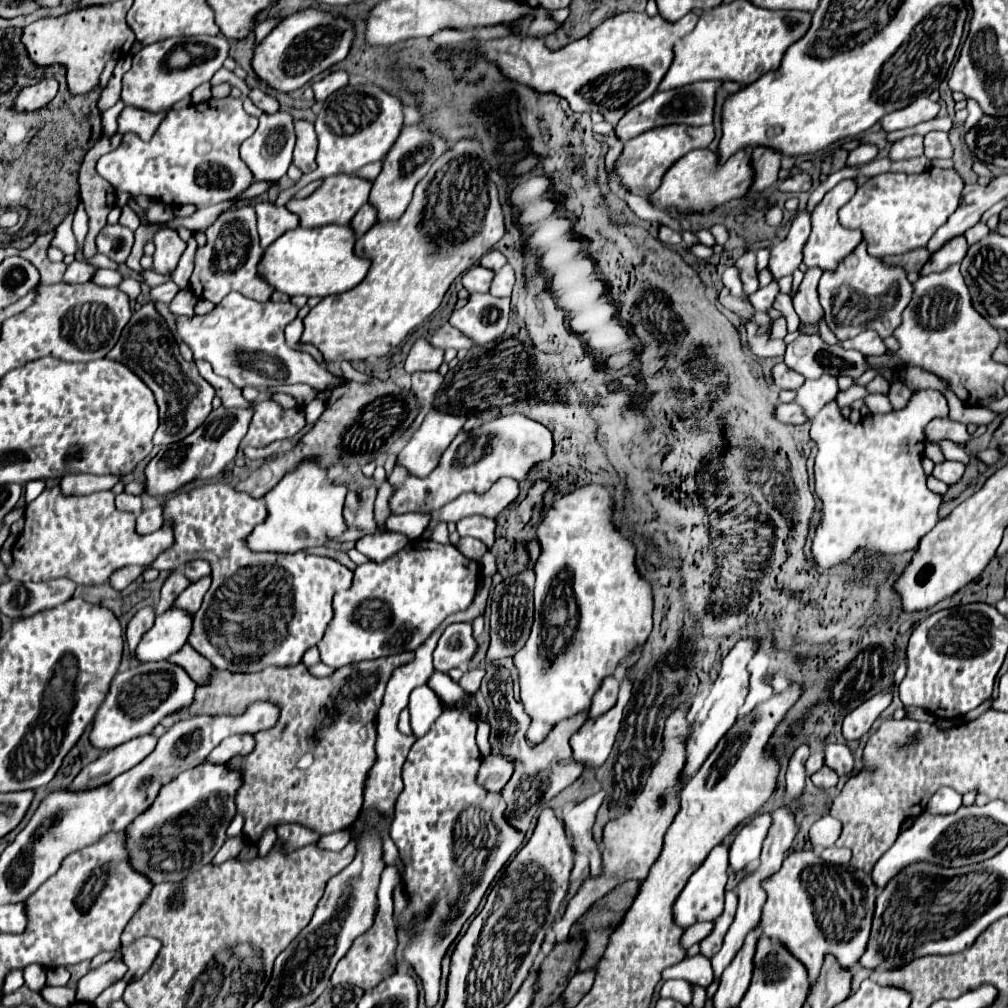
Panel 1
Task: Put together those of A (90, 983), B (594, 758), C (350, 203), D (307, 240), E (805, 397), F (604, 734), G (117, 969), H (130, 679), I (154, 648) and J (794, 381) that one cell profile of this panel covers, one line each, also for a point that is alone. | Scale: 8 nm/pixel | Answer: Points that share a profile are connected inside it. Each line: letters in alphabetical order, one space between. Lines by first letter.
A G
B F
C
D
E
H
I
J

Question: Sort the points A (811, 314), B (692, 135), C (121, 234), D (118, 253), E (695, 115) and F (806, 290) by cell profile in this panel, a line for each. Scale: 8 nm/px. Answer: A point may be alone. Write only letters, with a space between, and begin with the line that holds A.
A F
B
C D
E

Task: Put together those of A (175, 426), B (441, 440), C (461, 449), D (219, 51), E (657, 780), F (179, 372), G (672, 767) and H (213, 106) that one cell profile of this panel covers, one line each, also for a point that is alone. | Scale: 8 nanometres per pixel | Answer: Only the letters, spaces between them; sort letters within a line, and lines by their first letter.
A F
B
C
D
E G
H

